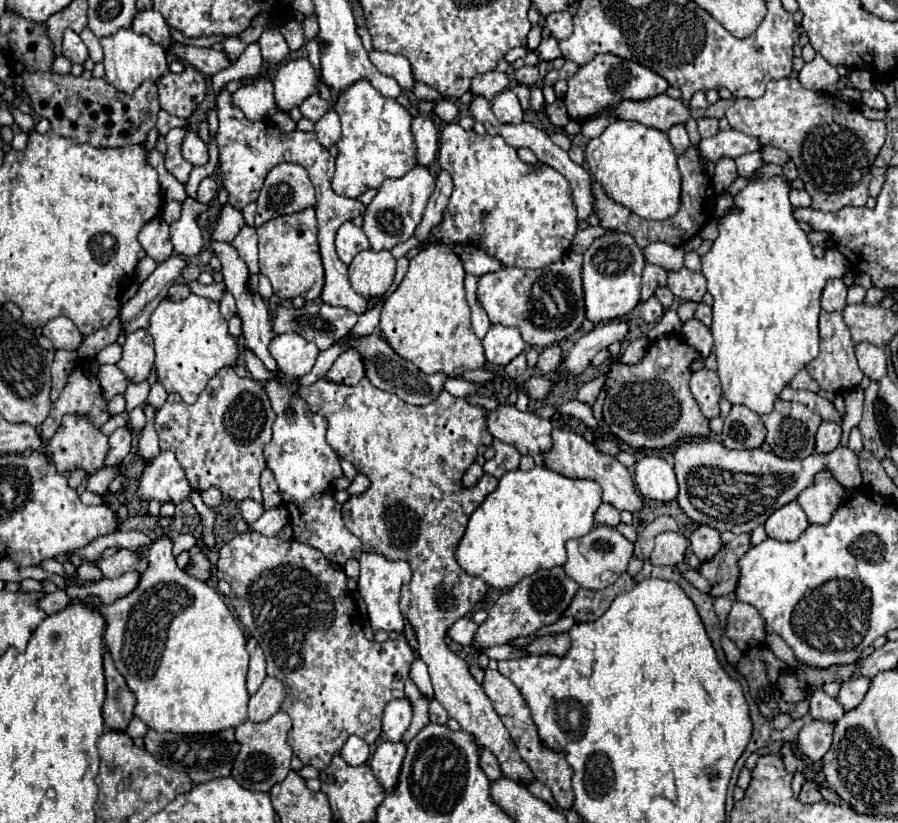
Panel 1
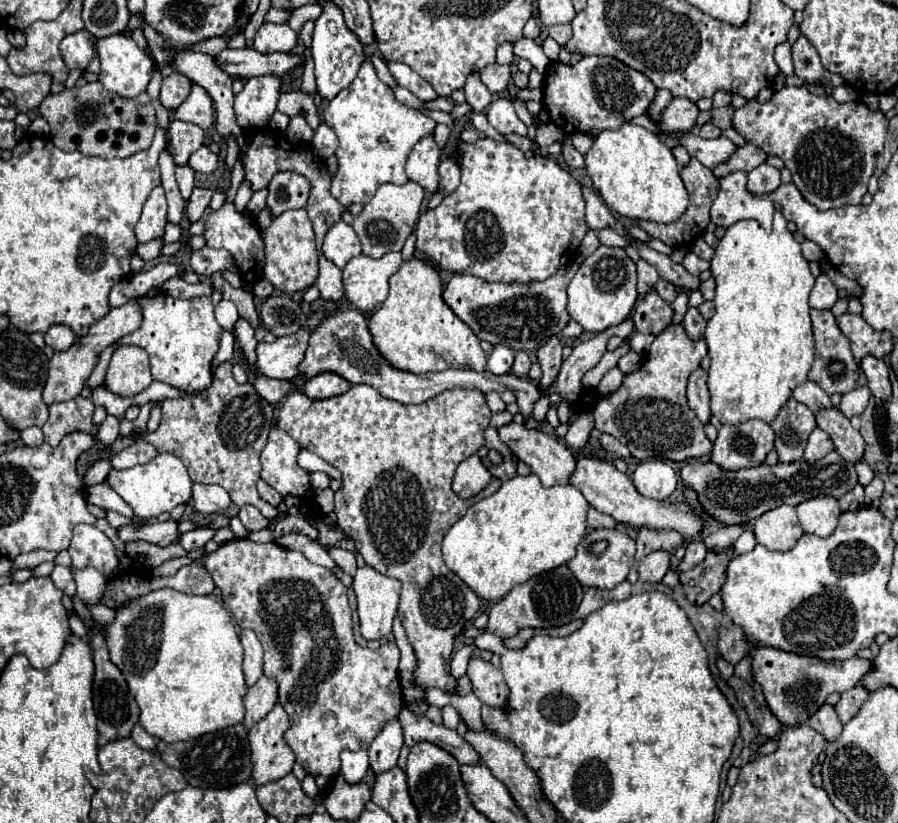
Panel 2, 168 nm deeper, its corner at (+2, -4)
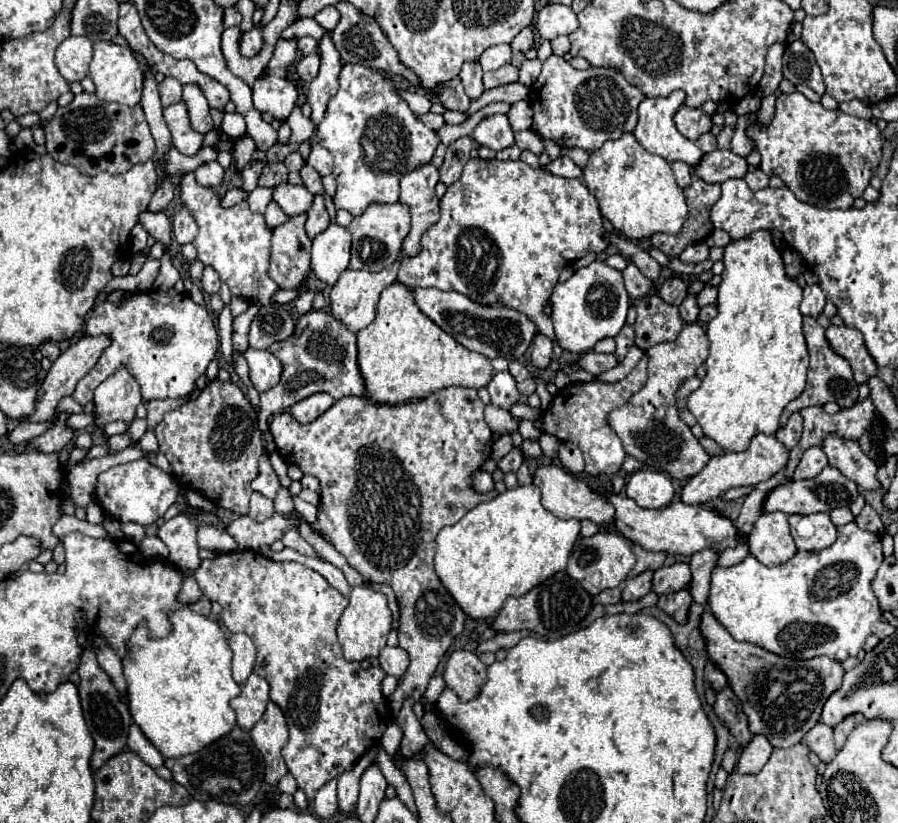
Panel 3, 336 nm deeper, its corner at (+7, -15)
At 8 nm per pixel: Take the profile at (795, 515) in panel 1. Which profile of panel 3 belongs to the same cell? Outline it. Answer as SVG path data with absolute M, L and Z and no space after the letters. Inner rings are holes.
M780 511L760 515L746 543L750 547L750 553L764 565L780 565L792 559L796 553L786 515Z

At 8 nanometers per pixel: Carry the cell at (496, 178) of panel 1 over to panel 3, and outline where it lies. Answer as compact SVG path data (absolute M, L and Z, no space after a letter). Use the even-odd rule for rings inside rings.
M470 159L462 171L462 177L460 181L452 183L446 191L446 195L442 197L440 201L440 221L436 225L432 225L430 229L424 231L422 235L422 241L420 241L420 253L414 255L414 257L402 257L400 261L400 273L398 273L398 281L408 285L408 287L440 287L442 291L458 291L458 293L464 293L466 297L478 301L478 303L504 303L524 315L528 315L536 325L538 325L538 331L546 337L550 337L552 341L556 341L556 335L554 335L554 327L552 327L552 321L542 313L544 309L544 303L546 299L550 297L550 291L556 287L558 283L558 275L564 267L572 265L574 261L578 261L580 257L588 255L590 251L594 253L600 253L604 247L608 247L608 243L602 239L602 233L604 233L604 227L602 227L602 217L600 217L600 211L598 211L598 203L594 199L594 195L590 195L590 191L586 189L584 183L580 183L578 179L564 179L564 177L558 177L558 175L552 175L544 169L532 169L530 165L526 165L524 161L498 161L498 159L492 159L492 161L484 161L484 159Z

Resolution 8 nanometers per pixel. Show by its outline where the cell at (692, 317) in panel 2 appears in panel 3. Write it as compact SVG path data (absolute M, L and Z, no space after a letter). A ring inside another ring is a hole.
M688 295L688 297L682 301L682 305L680 305L680 317L682 317L682 321L688 323L688 325L698 321L698 311L700 311L700 307L696 305L696 297L694 297L694 295Z

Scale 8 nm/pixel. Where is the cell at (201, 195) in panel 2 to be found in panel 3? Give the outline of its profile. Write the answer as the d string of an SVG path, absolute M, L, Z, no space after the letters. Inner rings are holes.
M180 207L180 211L174 215L172 229L174 229L174 235L176 235L180 245L192 243L192 239L198 233L198 225L196 225L194 217L190 215L190 211L186 211L186 207Z

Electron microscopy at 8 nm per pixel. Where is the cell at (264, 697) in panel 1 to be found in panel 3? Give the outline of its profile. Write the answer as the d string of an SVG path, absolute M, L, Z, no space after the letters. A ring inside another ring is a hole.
M250 675L246 685L242 687L242 693L230 701L232 709L236 711L238 717L238 727L242 727L242 731L250 731L258 719L264 715L266 705L268 705L268 683L264 677L260 675Z

